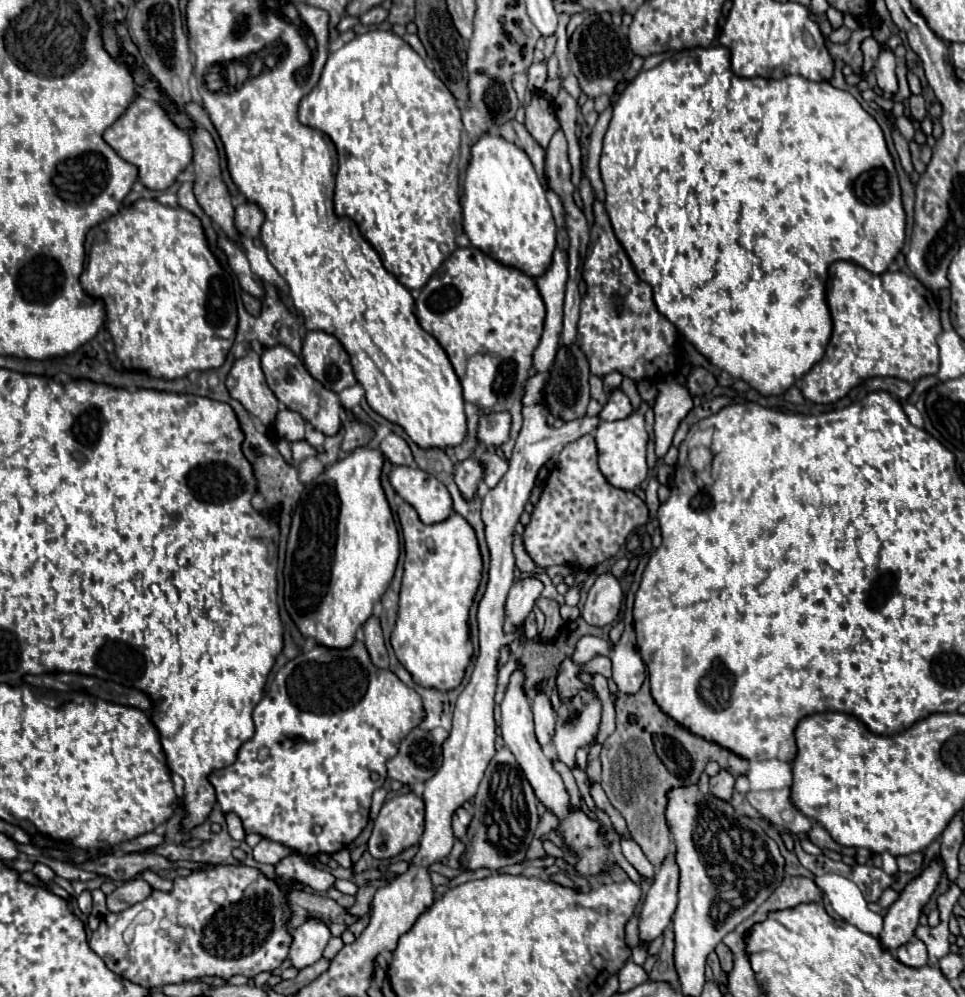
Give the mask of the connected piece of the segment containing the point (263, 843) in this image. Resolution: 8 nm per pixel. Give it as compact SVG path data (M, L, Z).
M261 839L255 847L253 847L253 859L259 863L279 863L285 855L293 853L289 847L283 847L281 843L271 843L269 839Z

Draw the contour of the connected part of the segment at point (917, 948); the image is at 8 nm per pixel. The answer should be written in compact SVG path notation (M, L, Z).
M911 937L909 943L901 945L901 947L895 951L895 957L897 957L903 965L923 967L923 965L927 965L927 947L925 947L925 943L919 941L917 937Z

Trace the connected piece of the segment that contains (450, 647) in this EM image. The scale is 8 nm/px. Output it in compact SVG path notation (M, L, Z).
M401 503L397 515L405 541L405 575L391 645L419 685L449 691L463 681L473 655L467 619L483 569L475 531L457 513L441 523L425 525L409 503Z

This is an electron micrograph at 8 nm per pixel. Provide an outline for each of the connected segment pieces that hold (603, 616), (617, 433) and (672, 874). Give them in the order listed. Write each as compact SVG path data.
M603 573L591 585L581 617L589 625L597 625L597 627L609 625L619 615L621 599L623 599L623 591L619 579L613 573Z
M642 401L639 411L635 411L633 415L629 415L627 419L619 419L619 421L611 421L611 423L601 423L595 431L595 443L597 443L597 451L599 451L599 459L597 465L601 469L601 473L605 475L605 479L623 491L633 491L637 489L645 479L647 479L647 461L645 461L645 449L647 449L647 431L645 431L645 413L648 408L653 407L653 403L649 404Z
M673 855L663 861L663 867L655 873L655 883L647 891L643 907L639 911L639 941L651 943L663 935L677 907L677 879L679 869L675 867Z

